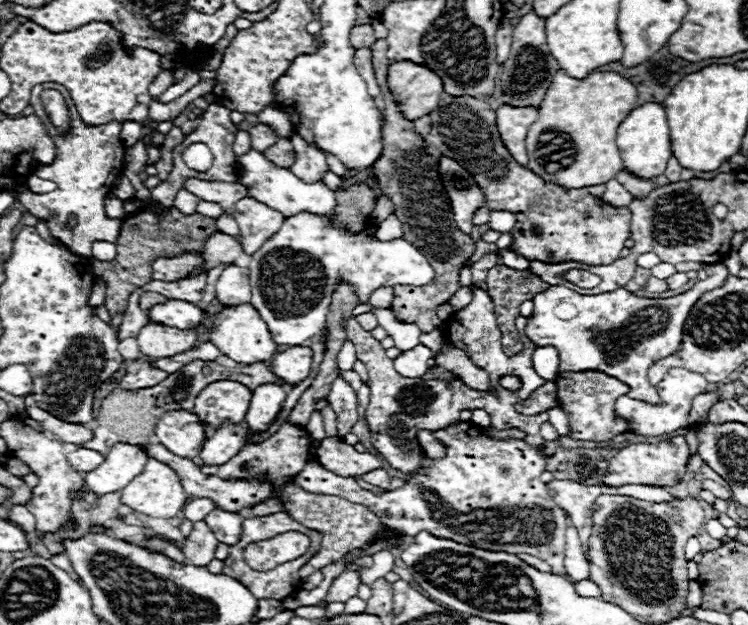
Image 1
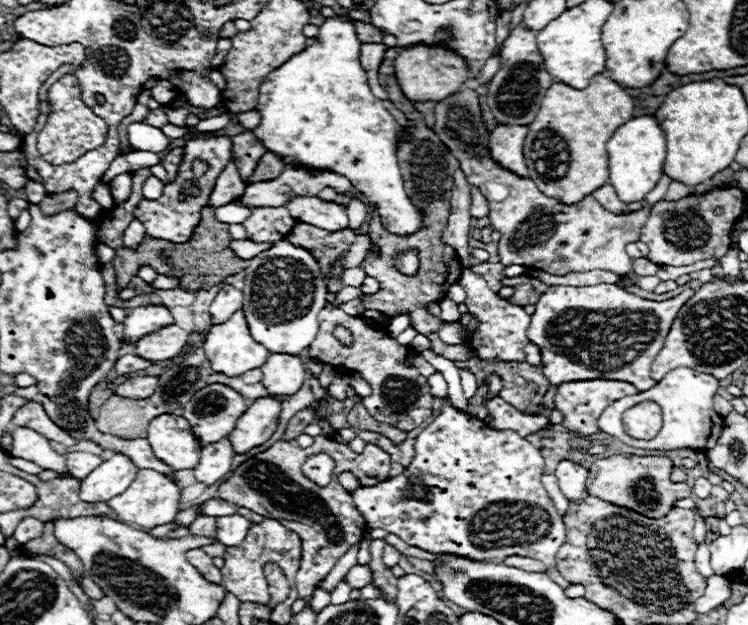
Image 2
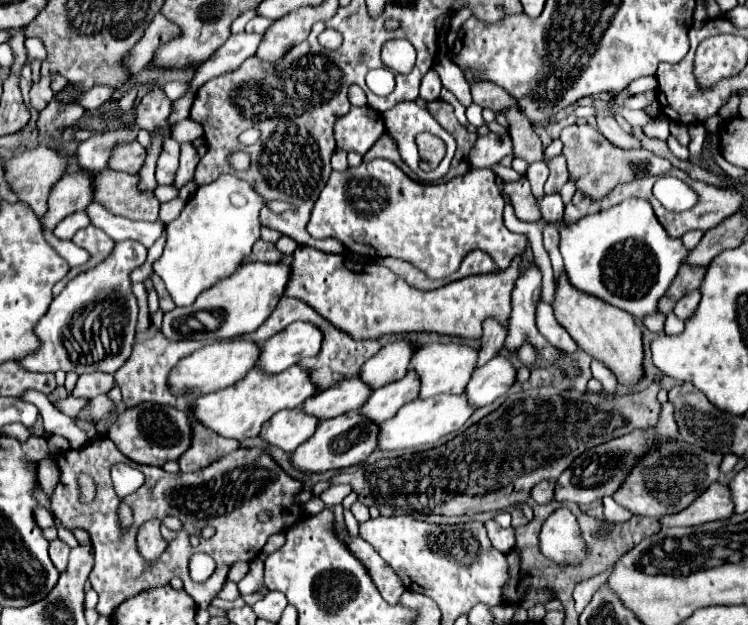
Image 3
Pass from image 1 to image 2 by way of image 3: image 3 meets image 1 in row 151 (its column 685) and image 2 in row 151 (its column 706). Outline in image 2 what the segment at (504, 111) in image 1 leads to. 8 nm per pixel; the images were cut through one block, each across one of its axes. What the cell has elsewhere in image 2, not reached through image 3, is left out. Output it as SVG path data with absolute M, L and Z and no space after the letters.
M496 126L488 140L492 160L506 170L512 170L514 174L520 174L522 178L528 176L528 168L522 154L526 132L528 126Z

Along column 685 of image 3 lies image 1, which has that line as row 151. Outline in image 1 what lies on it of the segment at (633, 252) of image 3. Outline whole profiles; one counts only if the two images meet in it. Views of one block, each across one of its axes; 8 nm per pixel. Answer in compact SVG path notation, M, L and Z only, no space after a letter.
M248 150L238 158L238 172L240 172L240 182L248 186L248 196L256 198L258 202L264 202L266 206L272 206L272 210L280 210L284 216L292 216L298 212L316 212L316 214L330 214L336 206L334 202L334 192L324 184L324 182L312 182L306 184L300 178L296 178L288 168L278 168L272 164L262 152Z

